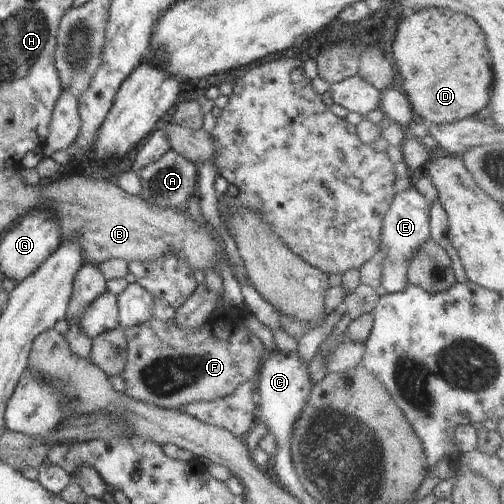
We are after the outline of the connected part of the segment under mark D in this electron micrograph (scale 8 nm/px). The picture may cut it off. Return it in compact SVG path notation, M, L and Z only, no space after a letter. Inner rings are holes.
M424 8L412 11L410 18L398 24L398 34L392 46L398 71L399 85L407 96L418 120L434 124L450 124L464 118L475 117L482 108L489 105L494 75L492 59L484 32L470 16L450 9Z

